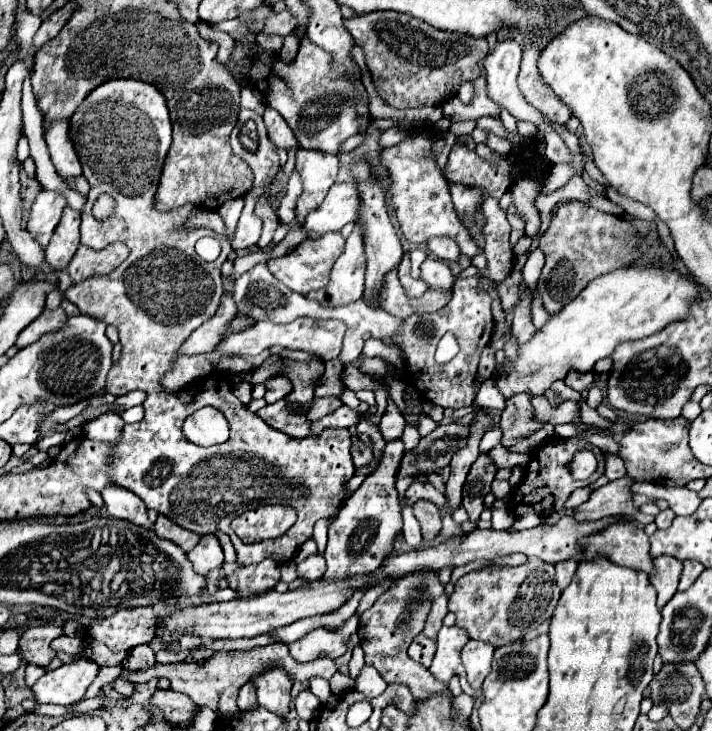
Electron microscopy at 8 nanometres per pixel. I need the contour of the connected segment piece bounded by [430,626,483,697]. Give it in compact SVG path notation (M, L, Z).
M442 626L438 632L438 650L434 656L434 662L430 666L430 672L444 684L450 682L450 678L456 674L460 678L460 685L466 694L472 697L482 697L482 688L473 689L468 684L466 672L462 662L460 662L460 650L468 642L468 634L460 630L458 626Z

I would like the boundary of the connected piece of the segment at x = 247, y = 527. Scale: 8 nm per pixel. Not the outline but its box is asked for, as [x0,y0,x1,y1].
[232,506,296,544]

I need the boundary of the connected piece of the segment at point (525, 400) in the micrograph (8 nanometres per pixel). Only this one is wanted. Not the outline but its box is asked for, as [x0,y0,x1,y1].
[500,394,544,450]

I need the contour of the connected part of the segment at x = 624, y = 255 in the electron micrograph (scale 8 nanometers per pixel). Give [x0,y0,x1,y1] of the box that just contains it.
[538,200,640,314]

